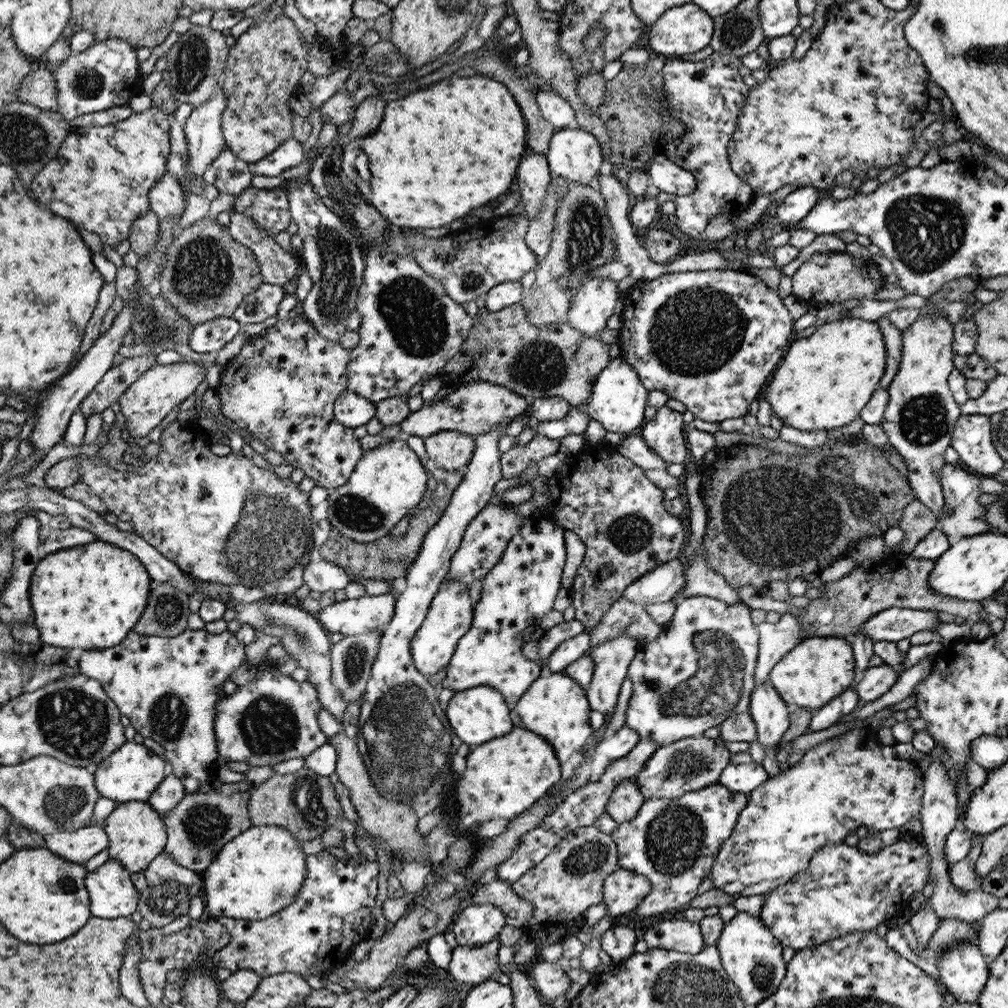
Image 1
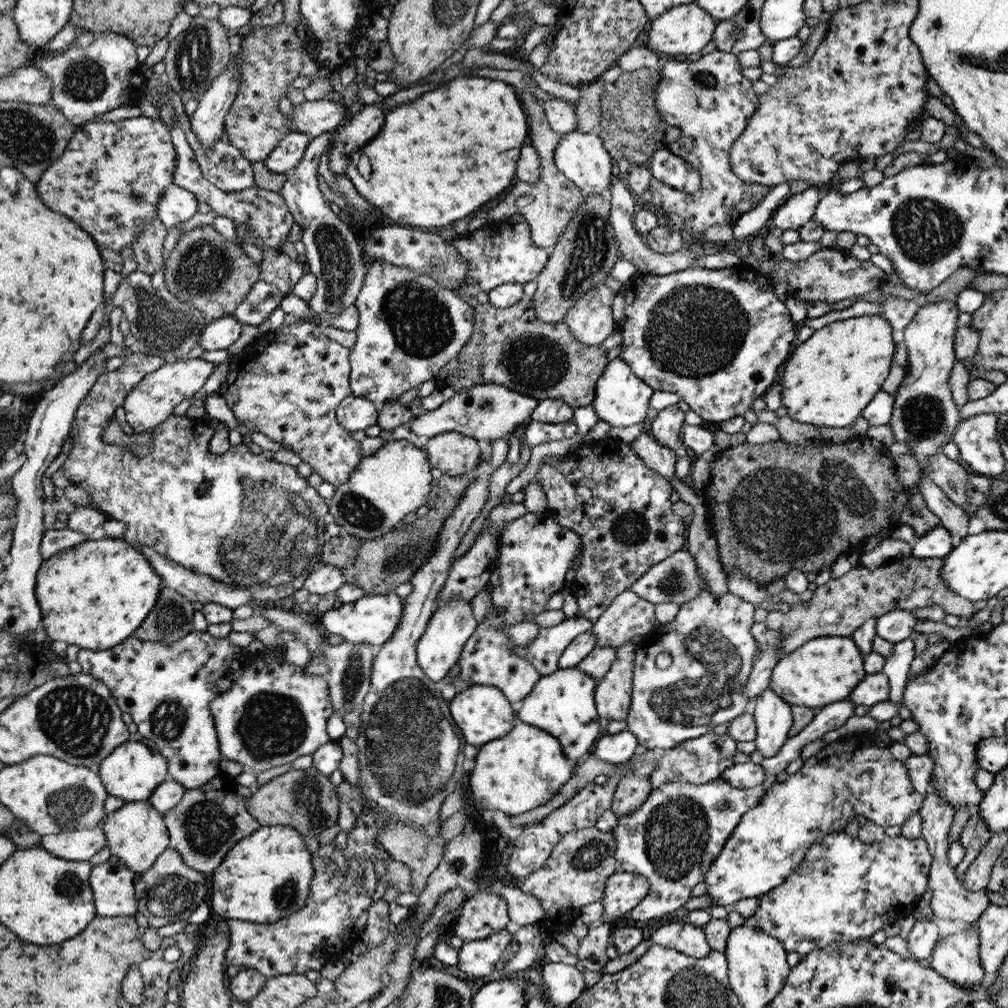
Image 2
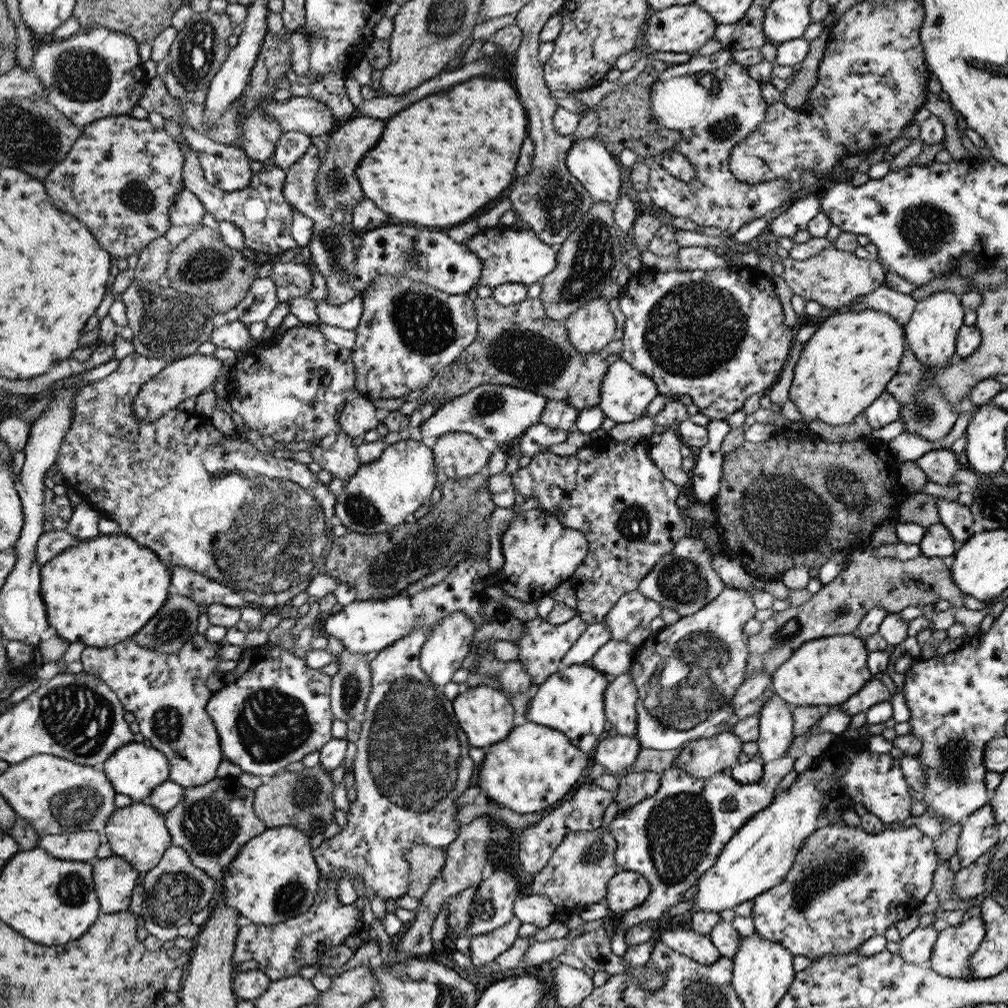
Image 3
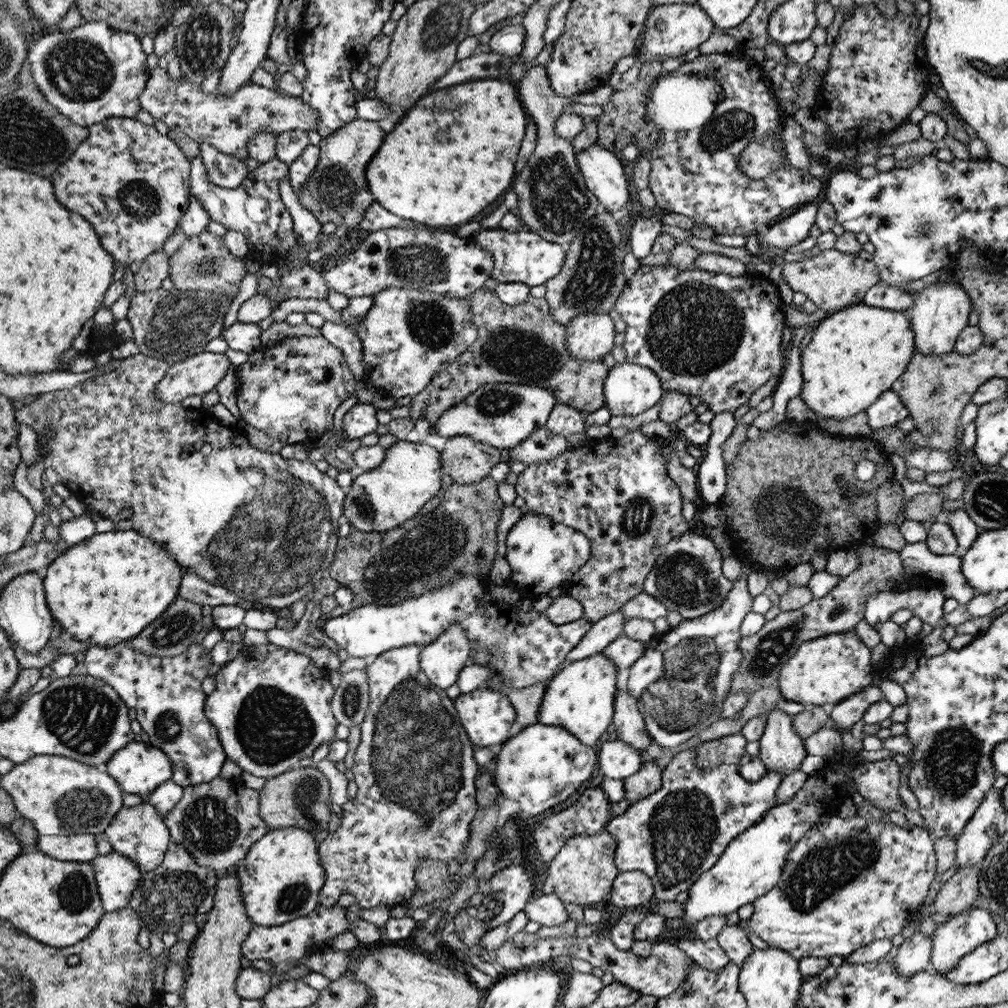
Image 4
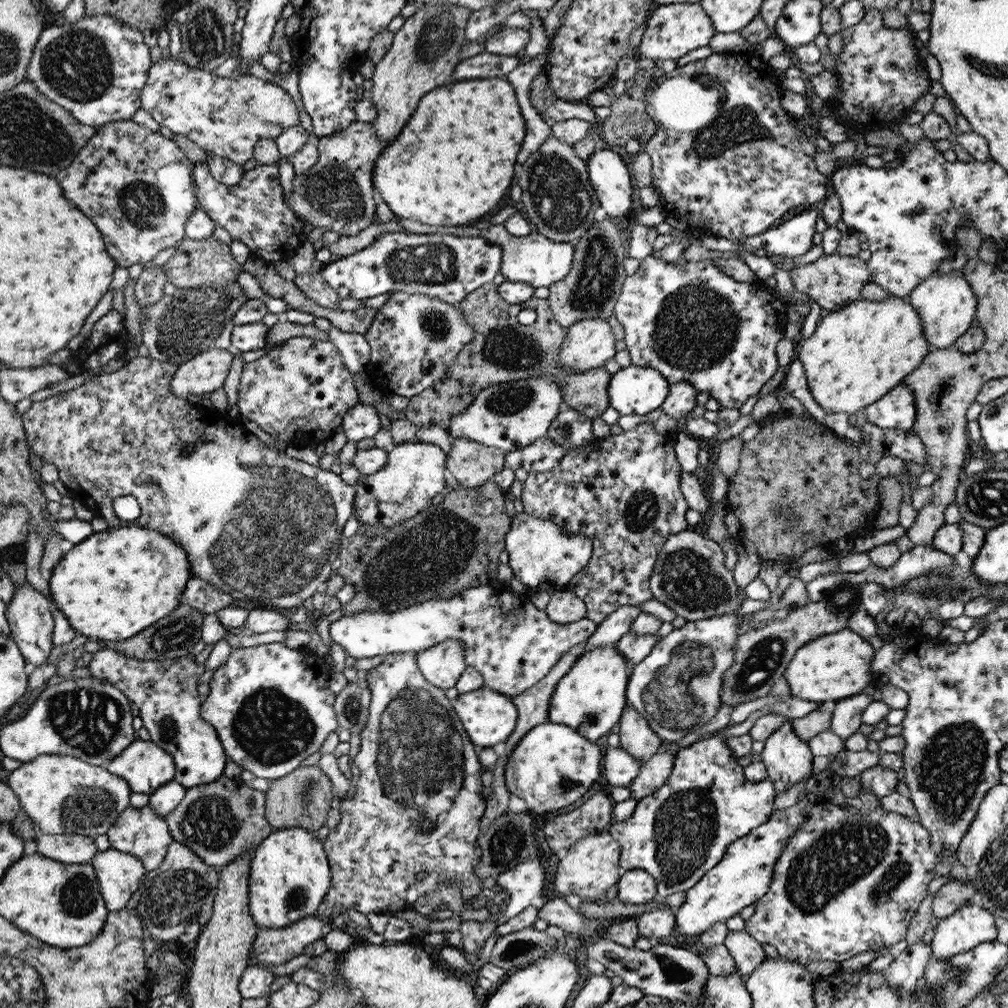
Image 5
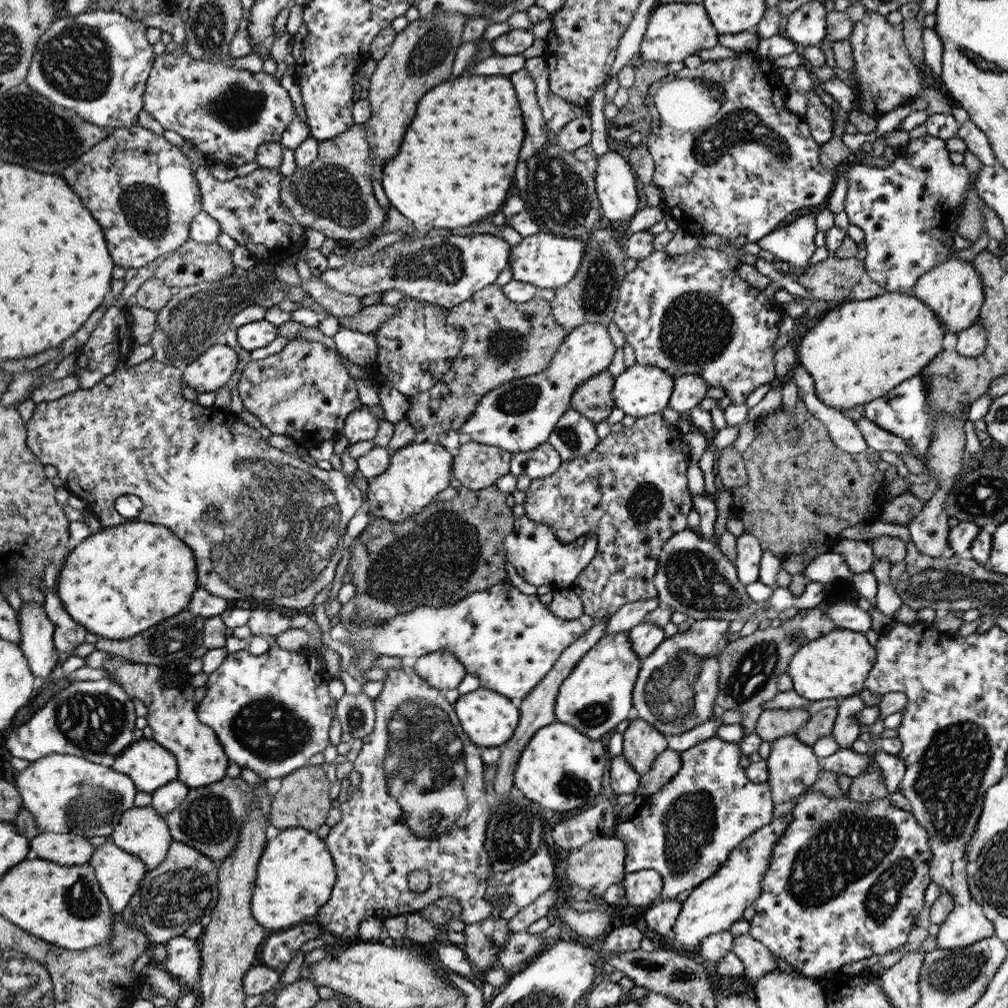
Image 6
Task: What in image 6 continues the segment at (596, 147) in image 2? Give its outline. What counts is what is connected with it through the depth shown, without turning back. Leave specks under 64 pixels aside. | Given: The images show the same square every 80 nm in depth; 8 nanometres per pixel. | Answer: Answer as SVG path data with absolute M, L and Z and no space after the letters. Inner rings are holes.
M608 151L597 162L595 190L604 216L610 221L630 221L638 214L638 178L619 153Z

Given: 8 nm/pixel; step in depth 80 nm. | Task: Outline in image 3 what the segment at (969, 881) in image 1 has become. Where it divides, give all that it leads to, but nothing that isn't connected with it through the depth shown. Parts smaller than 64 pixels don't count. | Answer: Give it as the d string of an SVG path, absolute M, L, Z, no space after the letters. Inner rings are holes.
M990 802L975 810L963 822L957 842L961 868L970 866L998 842L998 827Z

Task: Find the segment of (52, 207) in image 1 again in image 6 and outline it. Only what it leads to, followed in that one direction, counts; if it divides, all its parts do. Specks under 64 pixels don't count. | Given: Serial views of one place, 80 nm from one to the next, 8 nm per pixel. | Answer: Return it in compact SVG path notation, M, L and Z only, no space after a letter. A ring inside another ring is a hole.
M141 125L113 127L103 142L96 143L90 151L79 156L72 168L62 172L64 180L76 194L83 198L84 205L96 212L96 220L104 224L108 232L108 244L112 244L112 257L116 266L142 268L165 252L179 250L191 238L191 224L202 211L202 198L190 160L180 148L170 144L167 137L158 135Z

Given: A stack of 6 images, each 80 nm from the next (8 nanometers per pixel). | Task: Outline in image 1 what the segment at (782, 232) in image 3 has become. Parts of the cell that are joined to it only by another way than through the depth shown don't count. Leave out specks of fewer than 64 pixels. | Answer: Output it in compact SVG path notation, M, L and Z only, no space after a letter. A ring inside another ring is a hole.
M798 187L779 203L776 216L784 228L795 227L799 220L810 214L812 208L820 201L819 189Z

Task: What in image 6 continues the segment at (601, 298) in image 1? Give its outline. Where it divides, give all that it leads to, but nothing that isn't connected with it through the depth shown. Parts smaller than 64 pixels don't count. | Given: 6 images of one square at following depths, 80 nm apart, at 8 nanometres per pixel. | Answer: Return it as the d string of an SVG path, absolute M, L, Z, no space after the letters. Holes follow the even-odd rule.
M586 323L583 326L576 327L574 331L568 333L567 338L559 346L559 350L552 357L546 370L532 376L516 378L501 384L492 391L488 391L478 404L474 416L460 427L459 433L470 434L470 440L473 442L496 446L511 454L534 450L540 444L549 442L552 430L556 428L562 416L568 410L571 410L571 396L574 395L580 384L587 382L594 375L606 371L614 358L615 352L616 346L610 342L608 329L603 324Z

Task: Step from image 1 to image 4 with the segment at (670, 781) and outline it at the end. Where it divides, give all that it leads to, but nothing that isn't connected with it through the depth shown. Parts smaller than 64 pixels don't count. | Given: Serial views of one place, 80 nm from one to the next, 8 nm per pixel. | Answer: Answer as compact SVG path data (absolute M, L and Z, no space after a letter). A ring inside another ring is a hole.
M739 733L700 743L697 745L699 768L712 768L717 764L735 764L739 767L747 743Z

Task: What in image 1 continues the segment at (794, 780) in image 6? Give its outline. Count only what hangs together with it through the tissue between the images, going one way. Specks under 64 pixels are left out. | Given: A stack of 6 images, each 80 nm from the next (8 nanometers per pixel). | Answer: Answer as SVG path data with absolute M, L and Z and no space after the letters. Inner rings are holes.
M769 680L755 686L750 698L749 716L757 729L757 740L764 747L781 745L781 738L790 728L788 704L772 688Z

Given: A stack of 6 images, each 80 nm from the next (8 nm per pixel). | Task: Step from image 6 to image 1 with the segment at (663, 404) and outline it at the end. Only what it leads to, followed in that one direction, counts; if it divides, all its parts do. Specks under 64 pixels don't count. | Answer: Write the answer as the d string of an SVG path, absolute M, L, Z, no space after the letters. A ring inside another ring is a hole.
M620 356L613 358L595 380L594 394L586 403L586 414L589 415L590 419L598 420L607 432L637 433L643 426L644 408L648 406L649 391L631 364L628 364Z

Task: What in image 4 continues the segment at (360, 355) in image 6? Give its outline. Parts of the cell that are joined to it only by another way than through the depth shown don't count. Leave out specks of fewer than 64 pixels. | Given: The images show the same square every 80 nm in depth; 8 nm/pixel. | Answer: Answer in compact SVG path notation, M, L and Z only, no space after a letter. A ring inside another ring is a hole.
M324 321L321 326L321 335L327 337L336 348L342 351L342 355L356 378L356 384L364 376L362 365L362 343L360 337L350 327L334 322Z

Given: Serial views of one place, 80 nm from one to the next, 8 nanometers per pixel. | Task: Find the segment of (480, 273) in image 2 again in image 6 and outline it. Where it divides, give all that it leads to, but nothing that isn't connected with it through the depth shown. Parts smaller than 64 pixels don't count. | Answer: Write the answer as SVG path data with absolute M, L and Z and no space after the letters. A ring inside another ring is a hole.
M539 234L524 237L518 246L512 246L510 264L512 278L518 282L533 284L539 289L564 287L578 274L584 254L587 254L586 240L560 237L554 234Z

